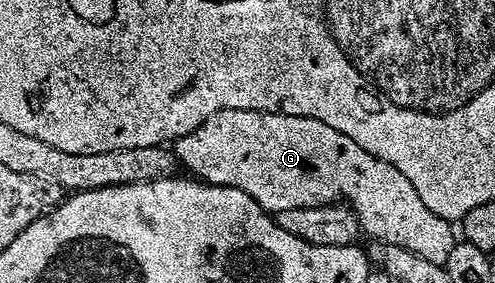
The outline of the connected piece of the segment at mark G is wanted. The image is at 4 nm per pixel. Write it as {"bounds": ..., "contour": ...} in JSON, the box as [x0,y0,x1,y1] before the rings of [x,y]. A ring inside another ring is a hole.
{"bounds":[172,109,456,266],"contour":[[[221,109],[204,119],[204,123],[196,127],[196,131],[173,142],[172,152],[177,162],[192,169],[197,178],[211,185],[236,187],[252,195],[252,199],[256,199],[260,207],[274,215],[292,207],[345,203],[358,216],[361,232],[365,236],[367,233],[374,237],[370,239],[385,246],[404,247],[420,255],[420,259],[428,259],[428,263],[441,266],[445,266],[448,255],[452,255],[452,247],[456,244],[455,226],[440,215],[428,211],[416,187],[412,187],[412,183],[408,183],[408,179],[404,179],[404,175],[396,171],[392,163],[376,159],[376,155],[364,151],[360,143],[352,143],[348,135],[336,131],[336,127],[328,127],[328,123],[320,123],[320,119],[287,113],[261,113],[251,109]]]}

